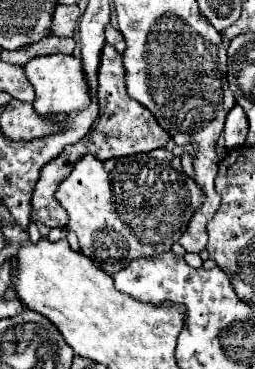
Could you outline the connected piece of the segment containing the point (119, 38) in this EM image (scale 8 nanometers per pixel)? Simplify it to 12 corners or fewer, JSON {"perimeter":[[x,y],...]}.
{"perimeter":[[109,24],[105,29],[107,43],[123,54],[126,42],[119,30]]}

